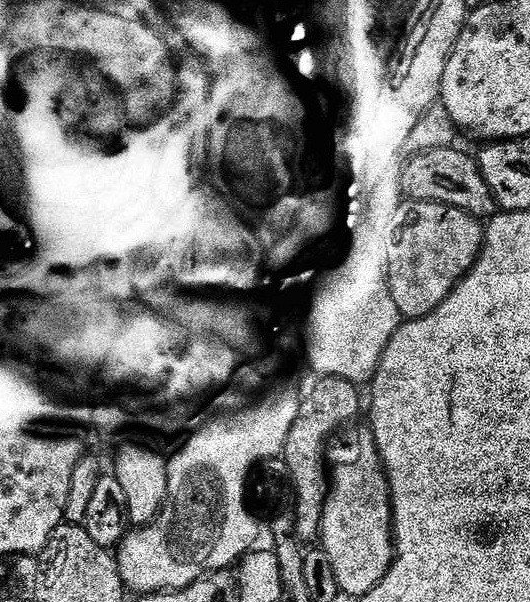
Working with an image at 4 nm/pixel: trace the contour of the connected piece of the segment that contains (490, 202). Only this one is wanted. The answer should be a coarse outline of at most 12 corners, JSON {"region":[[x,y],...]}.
{"region":[[449,146],[411,159],[411,199],[497,215],[479,163]]}

